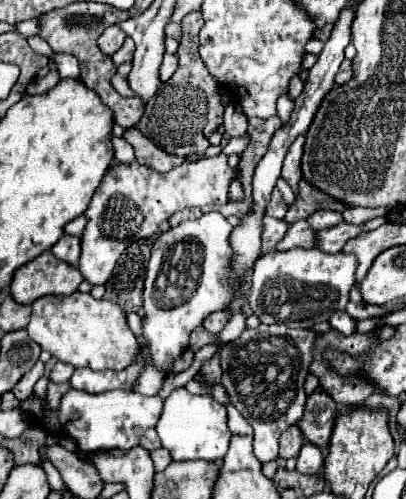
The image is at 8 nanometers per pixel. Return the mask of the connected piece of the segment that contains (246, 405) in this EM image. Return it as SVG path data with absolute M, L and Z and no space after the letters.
M282 323L258 325L256 329L244 329L244 333L226 345L220 347L220 367L222 367L222 385L230 397L230 403L250 421L254 429L254 455L258 461L272 461L278 457L278 437L290 427L296 425L304 413L306 393L304 381L310 373L314 359L314 345L318 333L314 329L290 329Z

